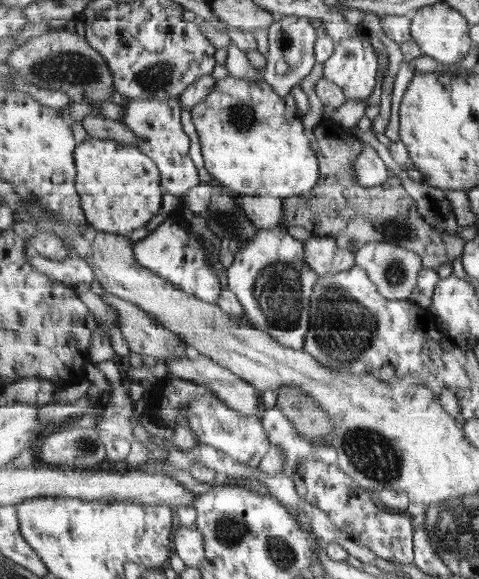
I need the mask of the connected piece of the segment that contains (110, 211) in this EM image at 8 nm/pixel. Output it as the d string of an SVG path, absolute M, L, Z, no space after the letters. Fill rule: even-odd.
M88 138L75 149L77 191L88 223L98 231L124 235L130 240L132 231L146 227L160 209L168 209L168 197L161 185L156 162L136 145L113 139Z

